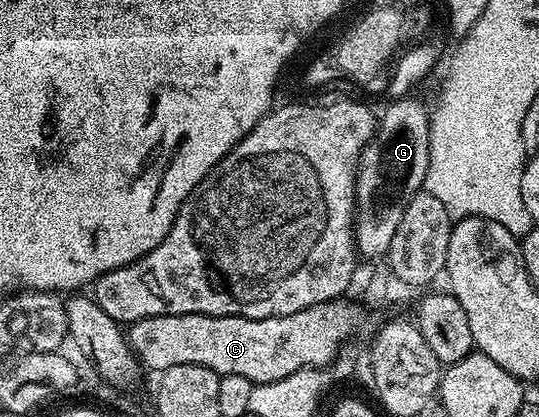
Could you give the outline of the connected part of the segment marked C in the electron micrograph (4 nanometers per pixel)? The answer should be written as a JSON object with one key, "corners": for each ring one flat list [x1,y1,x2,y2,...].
{"corners":[[348,298,332,299,330,303,320,303,311,305,311,309,299,309,299,313,287,313,287,317,267,317,266,319,252,319,251,317,235,317,234,315,160,315,159,317,147,317,134,323,128,324,127,338,129,347,133,354,137,356,137,362,142,368,150,367,153,373,160,373,171,369,171,365,203,365,211,369,219,376,238,375,247,377,254,383,270,383,279,381,283,377,291,377,291,373,299,373,306,369,325,369,338,358,341,346,349,339,349,334,353,331,353,326,357,323,357,307,353,303,348,303]]}

